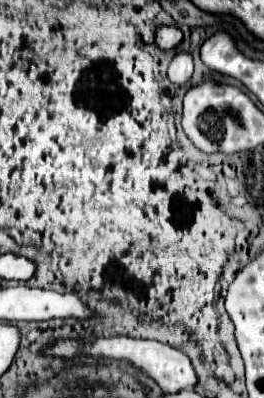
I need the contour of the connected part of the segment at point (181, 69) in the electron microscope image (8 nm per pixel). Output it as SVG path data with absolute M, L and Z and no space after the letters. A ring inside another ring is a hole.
M175 51L175 57L169 63L169 81L173 87L183 87L189 89L191 87L191 73L193 73L193 57L189 51Z

